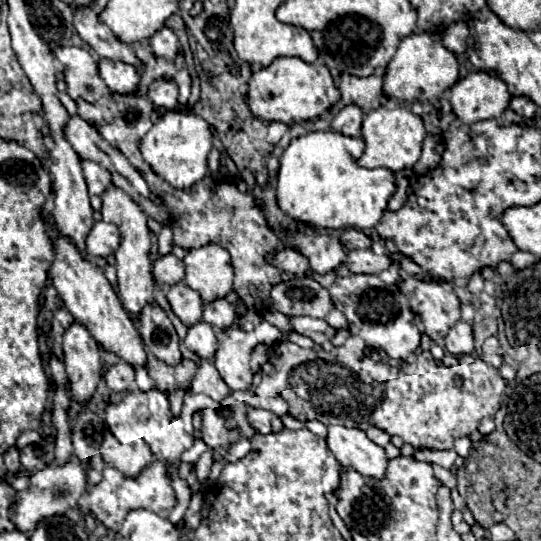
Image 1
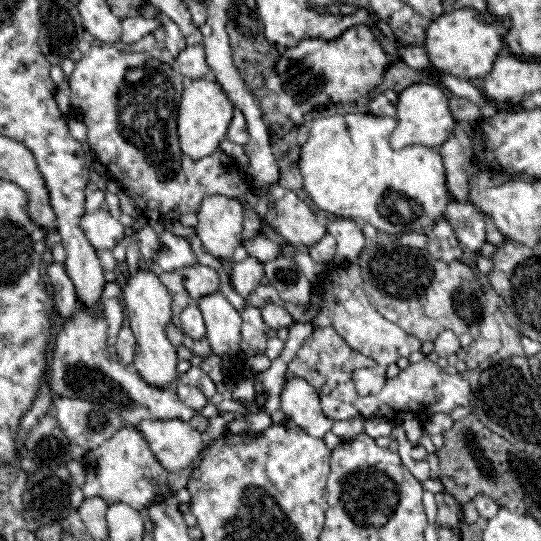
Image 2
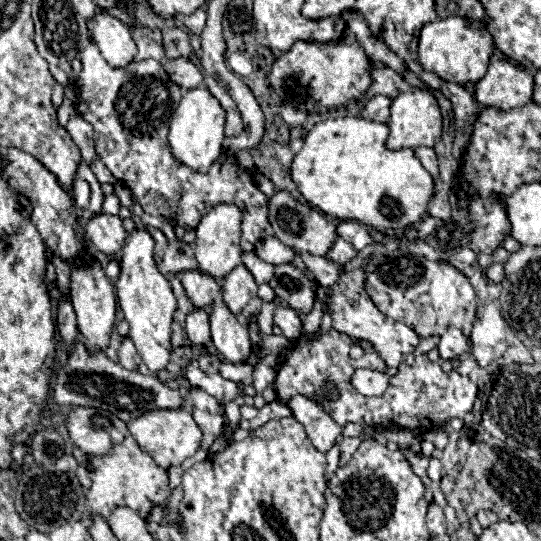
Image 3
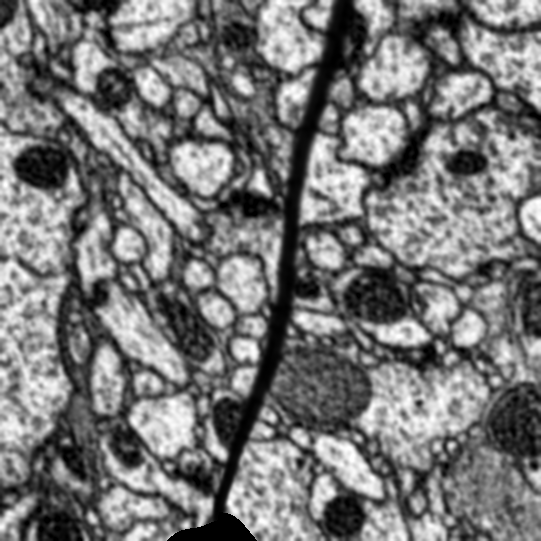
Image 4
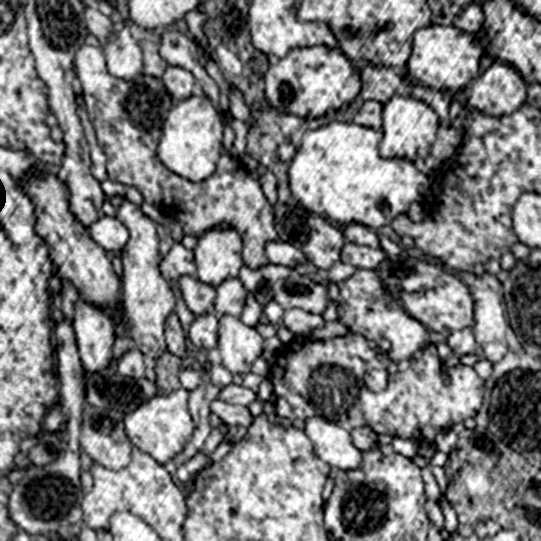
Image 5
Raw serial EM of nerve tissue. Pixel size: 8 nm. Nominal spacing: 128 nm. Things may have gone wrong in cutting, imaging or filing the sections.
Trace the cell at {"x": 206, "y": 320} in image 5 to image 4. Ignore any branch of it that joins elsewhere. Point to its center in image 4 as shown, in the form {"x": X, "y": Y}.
{"x": 247, "y": 351}

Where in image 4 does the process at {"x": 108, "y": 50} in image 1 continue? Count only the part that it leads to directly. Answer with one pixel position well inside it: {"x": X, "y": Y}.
{"x": 181, "y": 72}

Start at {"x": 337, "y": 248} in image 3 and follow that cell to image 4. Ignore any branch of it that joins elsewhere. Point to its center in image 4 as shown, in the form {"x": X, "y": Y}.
{"x": 371, "y": 257}

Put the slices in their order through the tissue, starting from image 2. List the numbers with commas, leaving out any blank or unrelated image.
2, 3, 5, 1, 4

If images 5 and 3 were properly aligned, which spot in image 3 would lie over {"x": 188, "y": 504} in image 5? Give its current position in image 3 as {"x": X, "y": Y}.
{"x": 188, "y": 504}

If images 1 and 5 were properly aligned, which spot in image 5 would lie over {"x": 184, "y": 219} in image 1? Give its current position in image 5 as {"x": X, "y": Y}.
{"x": 195, "y": 216}

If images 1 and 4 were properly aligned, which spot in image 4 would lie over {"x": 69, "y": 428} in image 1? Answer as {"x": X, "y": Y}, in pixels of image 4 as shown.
{"x": 95, "y": 429}

